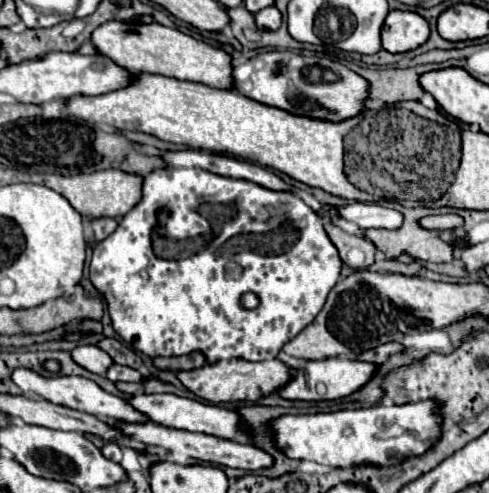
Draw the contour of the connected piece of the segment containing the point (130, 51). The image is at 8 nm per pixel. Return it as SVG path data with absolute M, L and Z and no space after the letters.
M106 21L98 25L92 31L90 41L94 43L96 51L108 59L112 59L116 65L132 71L132 73L158 73L174 79L186 79L204 83L214 89L232 89L234 77L232 77L232 57L200 39L194 39L178 29L164 27L160 23L142 23L140 27L132 27L124 21Z

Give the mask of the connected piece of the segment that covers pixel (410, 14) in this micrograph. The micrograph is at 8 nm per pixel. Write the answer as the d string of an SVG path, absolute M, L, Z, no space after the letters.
M390 11L382 27L382 47L404 53L420 47L430 35L428 21L414 11Z

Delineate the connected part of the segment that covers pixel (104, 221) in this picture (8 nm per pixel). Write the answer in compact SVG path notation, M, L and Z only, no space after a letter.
M100 217L100 219L92 219L90 225L92 225L92 229L94 229L96 241L102 241L102 239L106 239L106 237L116 229L118 223L116 223L116 219L112 219L112 217Z

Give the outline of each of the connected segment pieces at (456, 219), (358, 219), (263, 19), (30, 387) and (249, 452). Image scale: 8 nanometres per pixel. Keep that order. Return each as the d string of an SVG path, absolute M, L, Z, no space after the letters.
M428 215L420 219L420 225L428 231L452 231L456 227L462 227L464 219L460 215Z
M350 203L346 207L338 207L338 211L346 221L354 221L362 229L398 229L402 225L402 215L398 211L376 203Z
M270 5L256 13L256 25L258 25L258 29L276 31L282 25L282 13L274 5Z
M16 369L14 375L12 375L12 381L16 383L16 387L18 387L22 393L40 395L40 397L52 401L52 403L58 403L58 405L64 405L64 407L70 407L70 409L76 409L76 411L82 411L82 413L96 415L96 417L100 417L100 419L104 419L104 421L150 423L150 419L148 419L144 413L140 413L138 409L134 409L126 399L102 391L94 381L84 379L84 377L64 377L64 375L42 377L42 375L38 375L38 373L30 371L30 369Z
M118 425L122 429L124 435L128 435L134 441L140 441L144 445L156 445L156 447L164 447L168 451L176 451L200 461L208 461L208 463L216 463L216 465L226 465L226 467L238 467L238 469L246 469L246 471L256 471L256 469L266 469L274 465L274 457L268 455L266 451L248 445L248 443L236 443L236 441L226 441L214 435L204 435L204 433L190 433L190 431L180 431L180 429L166 429L164 425Z

